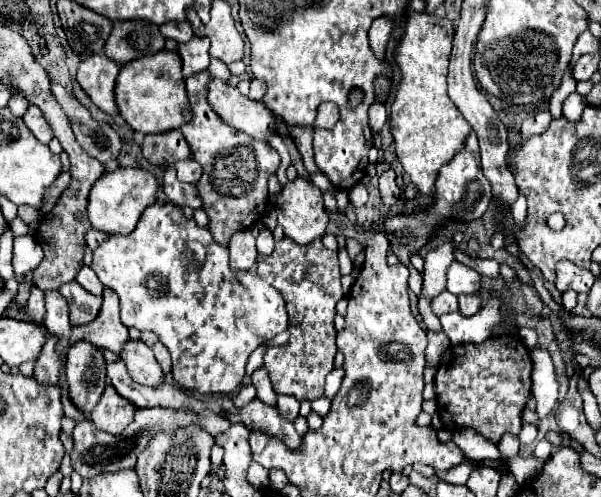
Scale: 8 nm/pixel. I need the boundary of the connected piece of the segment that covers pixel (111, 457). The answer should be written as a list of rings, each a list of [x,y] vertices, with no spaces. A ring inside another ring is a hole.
[[[146,408],[146,410],[136,410],[136,416],[132,420],[132,424],[122,432],[122,434],[108,434],[102,430],[96,430],[92,426],[92,422],[76,422],[74,432],[72,432],[72,440],[74,440],[74,448],[70,452],[72,458],[72,468],[74,472],[78,472],[82,478],[92,478],[96,474],[102,472],[116,472],[116,470],[126,470],[126,468],[134,468],[138,454],[146,448],[146,444],[150,442],[150,434],[160,432],[168,432],[172,434],[178,426],[186,426],[190,422],[200,424],[206,432],[210,432],[212,436],[216,436],[218,432],[224,432],[230,428],[230,422],[222,416],[222,414],[214,414],[210,410],[202,412],[202,414],[192,414],[186,410],[168,410],[168,408]]]

